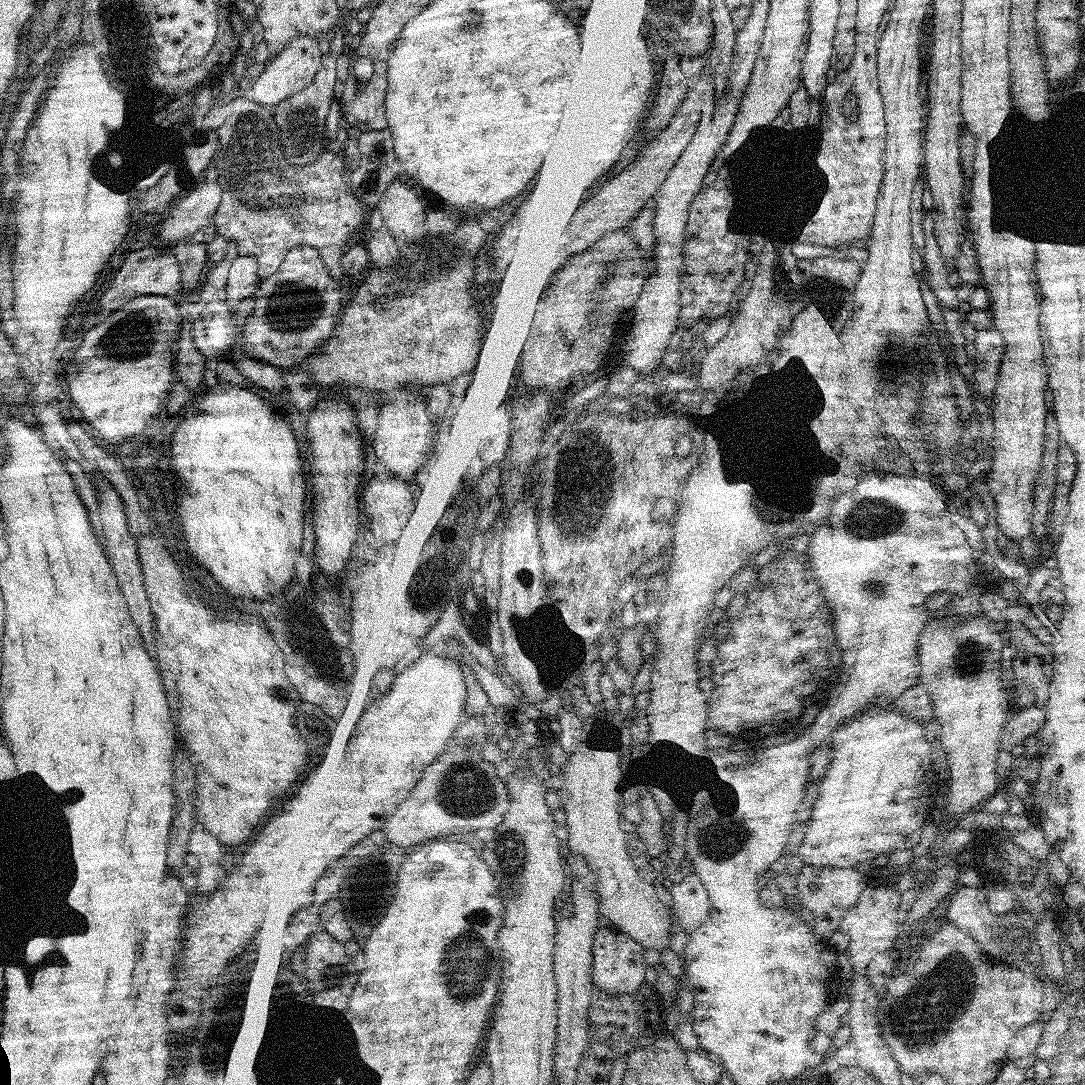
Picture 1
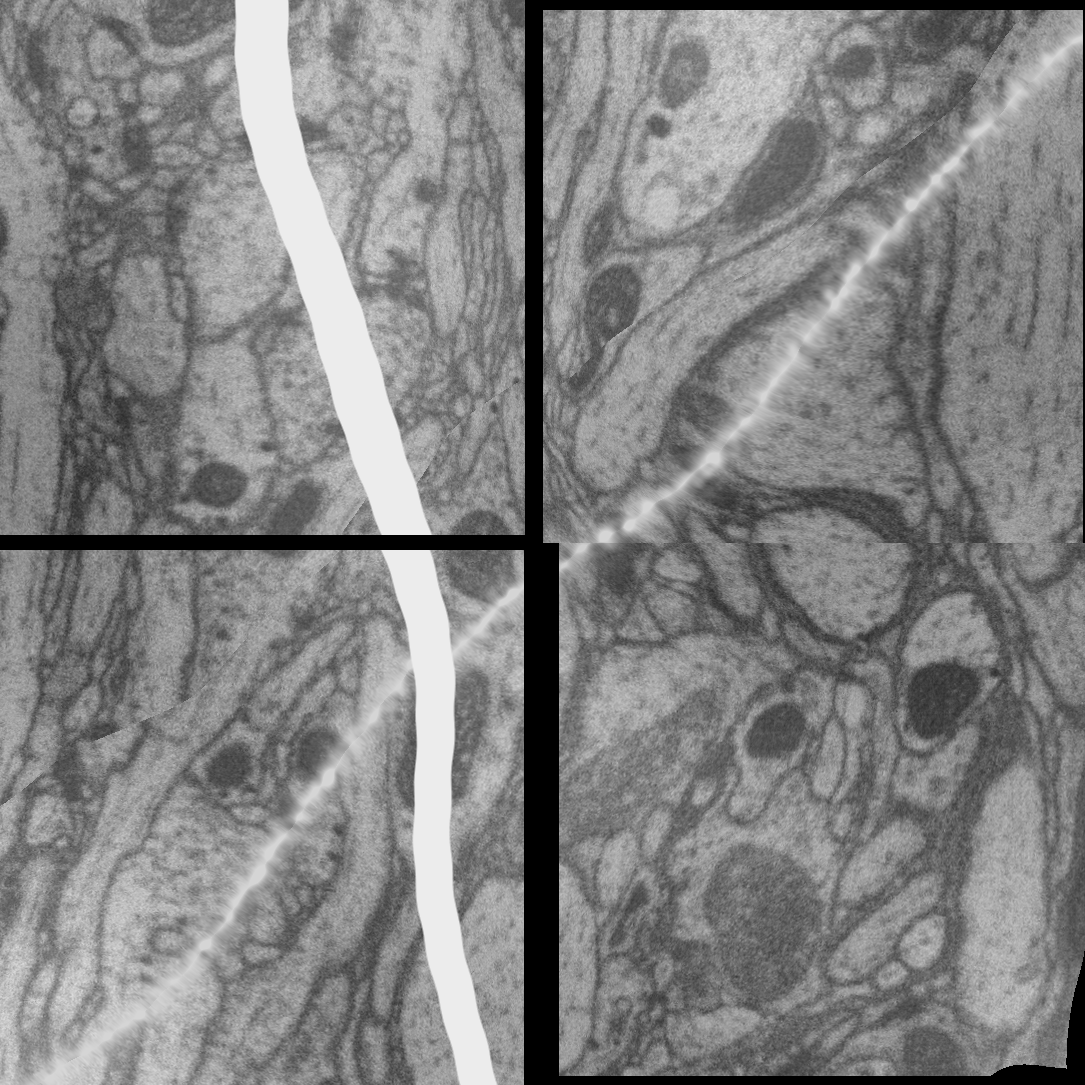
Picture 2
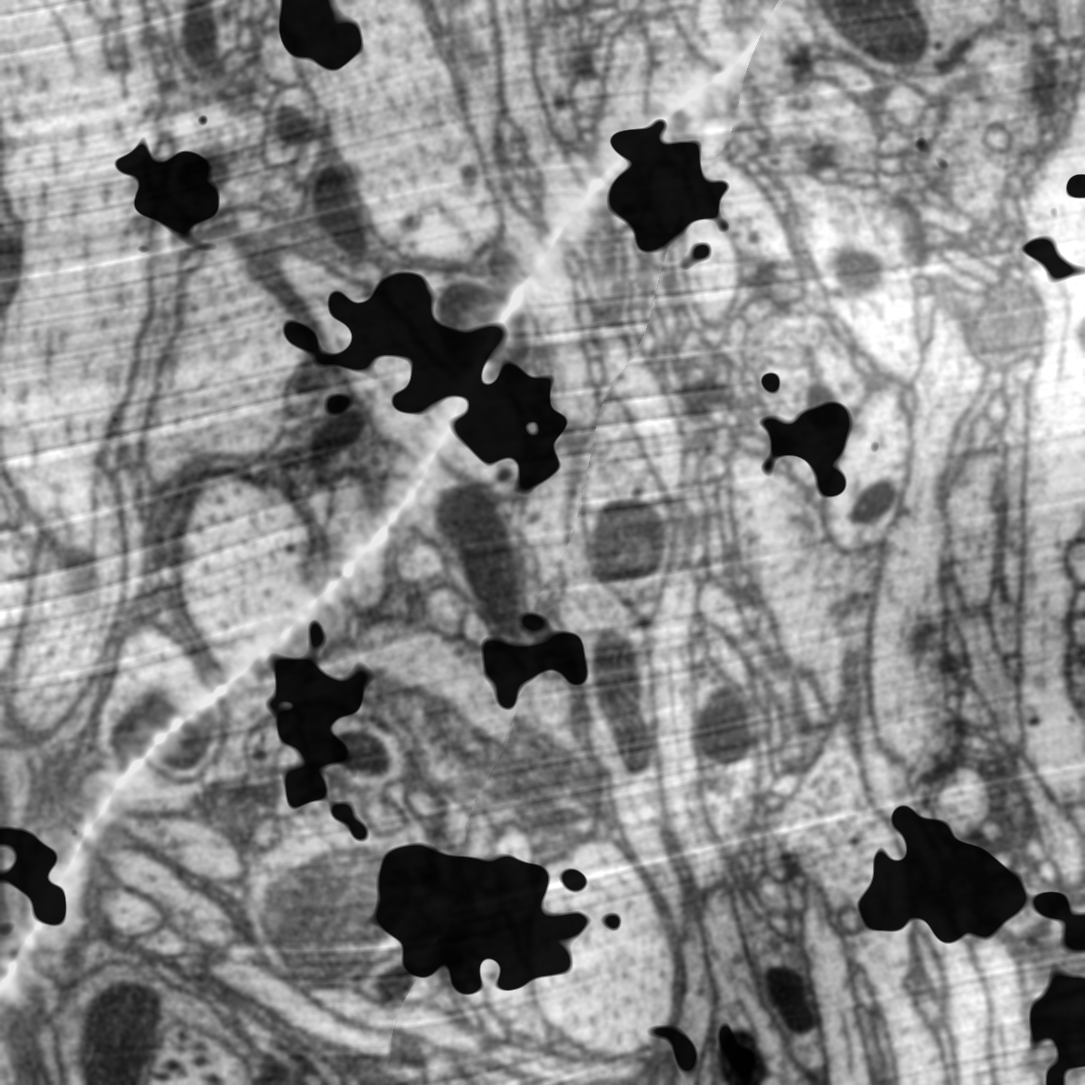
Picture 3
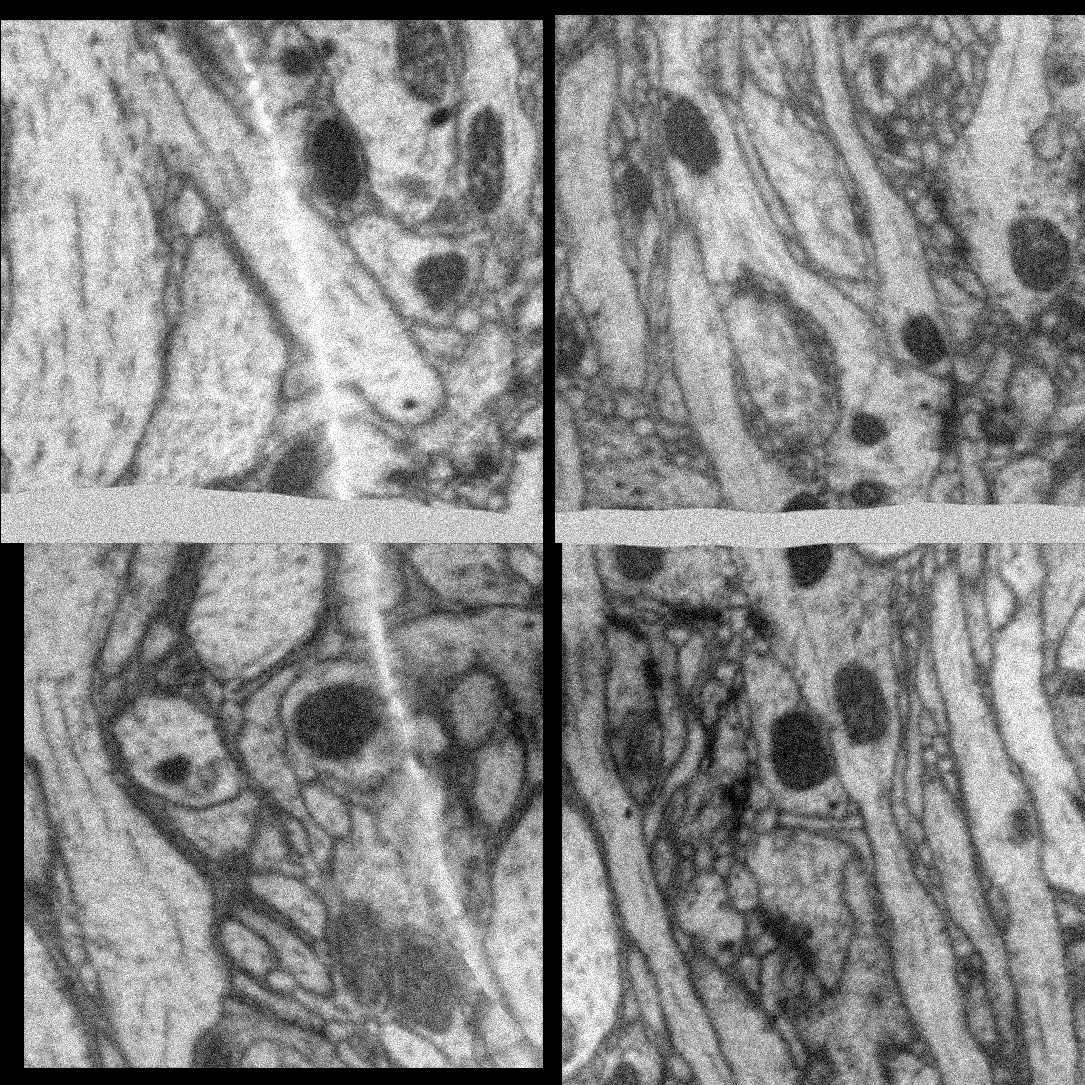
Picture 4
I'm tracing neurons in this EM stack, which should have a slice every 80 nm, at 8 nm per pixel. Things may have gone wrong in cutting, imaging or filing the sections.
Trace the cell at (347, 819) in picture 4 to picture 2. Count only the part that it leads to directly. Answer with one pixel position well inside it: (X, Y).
(826, 768)

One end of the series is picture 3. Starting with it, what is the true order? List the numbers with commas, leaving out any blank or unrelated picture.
3, 2, 1, 4

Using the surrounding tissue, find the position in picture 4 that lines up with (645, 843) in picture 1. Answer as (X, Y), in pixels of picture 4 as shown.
(628, 142)

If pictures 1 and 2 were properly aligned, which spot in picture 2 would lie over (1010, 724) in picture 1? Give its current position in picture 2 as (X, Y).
(100, 259)

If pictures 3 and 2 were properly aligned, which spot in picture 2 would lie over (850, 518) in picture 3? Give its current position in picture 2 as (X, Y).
(246, 503)

